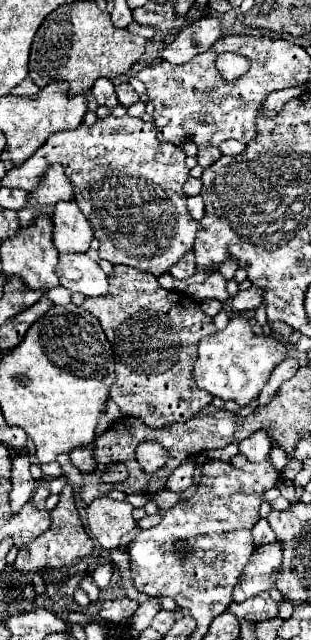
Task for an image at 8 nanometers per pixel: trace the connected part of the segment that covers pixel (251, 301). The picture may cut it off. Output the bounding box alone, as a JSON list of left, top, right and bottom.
[232,285,264,311]

